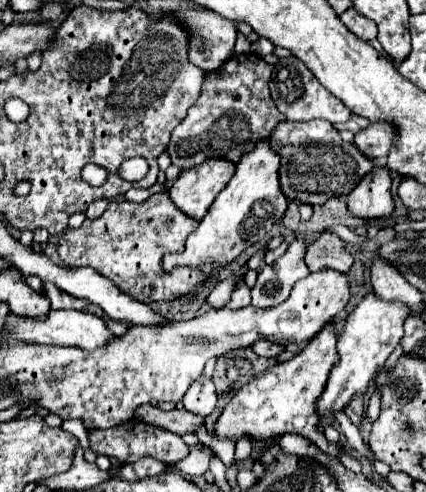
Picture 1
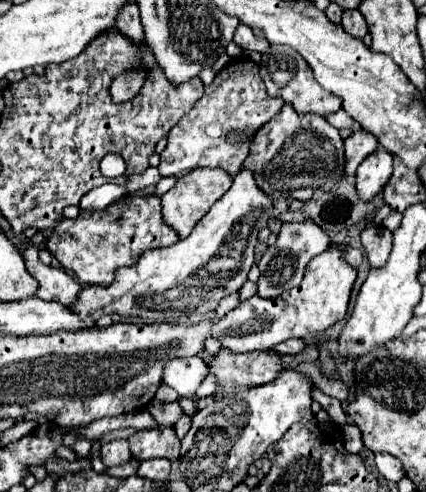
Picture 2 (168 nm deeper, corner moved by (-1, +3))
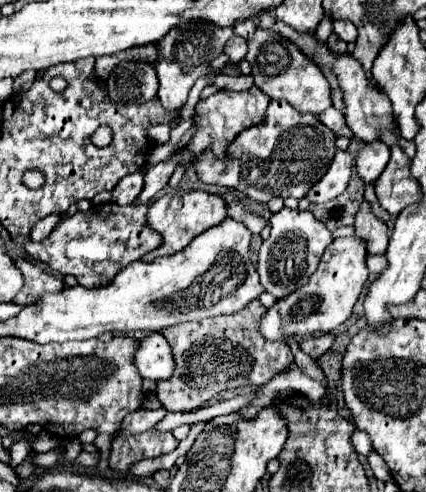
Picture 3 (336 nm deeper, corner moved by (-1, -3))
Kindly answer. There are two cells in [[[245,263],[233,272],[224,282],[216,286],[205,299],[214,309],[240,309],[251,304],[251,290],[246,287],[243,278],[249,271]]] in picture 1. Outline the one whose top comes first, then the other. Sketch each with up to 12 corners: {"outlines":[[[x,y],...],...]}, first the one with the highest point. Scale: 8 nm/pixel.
{"outlines":[[[245,263],[205,299],[214,309],[226,308],[246,273]],[[244,280],[231,294],[227,308],[240,309],[251,304],[251,290]]]}

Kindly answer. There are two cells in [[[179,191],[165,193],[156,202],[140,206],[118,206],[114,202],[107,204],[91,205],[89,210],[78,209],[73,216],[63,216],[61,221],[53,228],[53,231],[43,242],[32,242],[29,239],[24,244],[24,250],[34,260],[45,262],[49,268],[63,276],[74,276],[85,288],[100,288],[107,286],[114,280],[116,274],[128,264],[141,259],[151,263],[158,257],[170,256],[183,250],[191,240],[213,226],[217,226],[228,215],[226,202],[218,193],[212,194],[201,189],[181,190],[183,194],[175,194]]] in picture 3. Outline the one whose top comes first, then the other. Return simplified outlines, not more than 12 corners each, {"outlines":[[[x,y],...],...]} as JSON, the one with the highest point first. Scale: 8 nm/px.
{"outlines":[[[165,193],[150,203],[146,223],[161,245],[151,263],[183,250],[228,215],[218,193]],[[148,205],[63,216],[34,260],[100,288],[158,248]]]}

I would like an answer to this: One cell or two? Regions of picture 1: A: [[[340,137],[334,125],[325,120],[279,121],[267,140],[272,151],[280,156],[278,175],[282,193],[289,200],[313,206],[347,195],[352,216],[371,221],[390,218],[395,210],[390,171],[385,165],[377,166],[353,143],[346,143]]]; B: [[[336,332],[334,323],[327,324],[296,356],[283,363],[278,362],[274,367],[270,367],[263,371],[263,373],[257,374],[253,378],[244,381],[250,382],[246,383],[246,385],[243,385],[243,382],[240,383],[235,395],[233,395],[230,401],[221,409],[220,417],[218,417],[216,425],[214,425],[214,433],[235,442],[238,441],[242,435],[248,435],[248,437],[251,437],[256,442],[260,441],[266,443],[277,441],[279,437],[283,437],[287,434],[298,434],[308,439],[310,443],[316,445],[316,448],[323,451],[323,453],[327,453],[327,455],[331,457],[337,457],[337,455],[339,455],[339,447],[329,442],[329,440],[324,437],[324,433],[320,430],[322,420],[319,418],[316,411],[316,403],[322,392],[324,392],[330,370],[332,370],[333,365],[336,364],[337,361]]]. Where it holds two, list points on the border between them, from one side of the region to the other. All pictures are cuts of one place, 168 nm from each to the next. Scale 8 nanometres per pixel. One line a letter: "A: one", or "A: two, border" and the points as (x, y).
A: two, border (376, 165), (360, 180), (347, 195)
B: one

